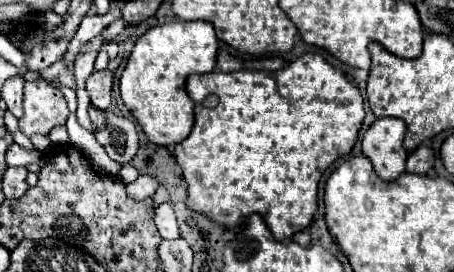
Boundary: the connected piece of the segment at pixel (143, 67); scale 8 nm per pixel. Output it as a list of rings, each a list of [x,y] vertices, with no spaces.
[[[175,18],[167,24],[149,28],[137,42],[121,74],[119,90],[127,110],[141,124],[153,144],[171,146],[185,140],[193,128],[195,112],[187,96],[185,80],[191,74],[205,74],[215,68],[217,36],[209,22],[181,22]]]

